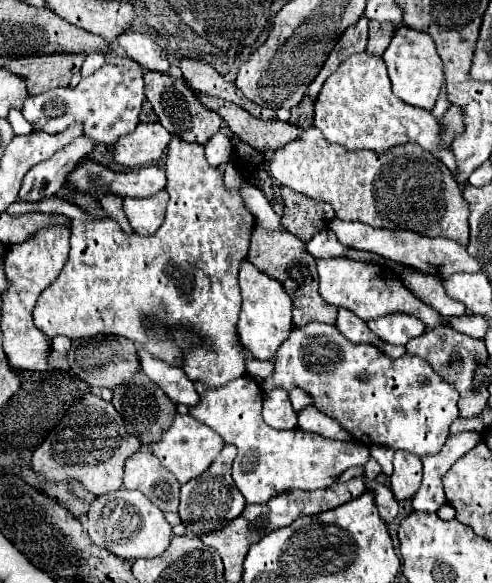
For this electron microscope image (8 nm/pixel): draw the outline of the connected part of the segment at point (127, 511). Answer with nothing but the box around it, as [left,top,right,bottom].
[87,488,173,562]

